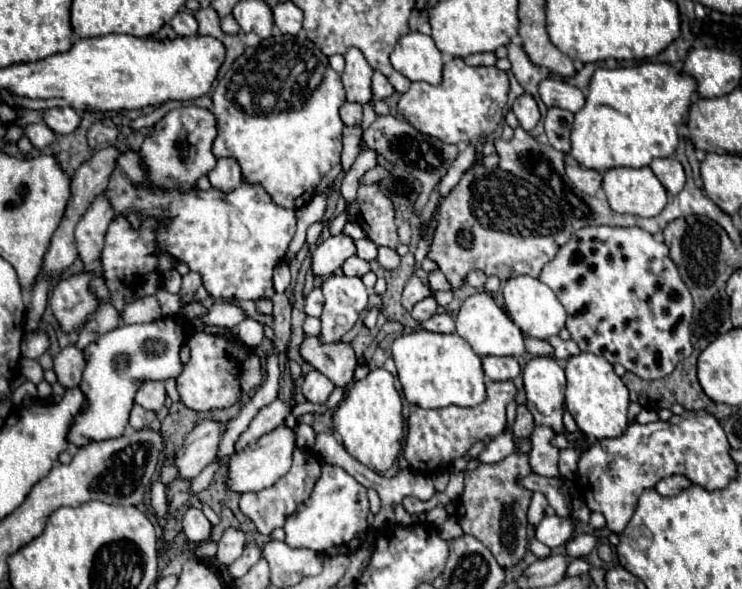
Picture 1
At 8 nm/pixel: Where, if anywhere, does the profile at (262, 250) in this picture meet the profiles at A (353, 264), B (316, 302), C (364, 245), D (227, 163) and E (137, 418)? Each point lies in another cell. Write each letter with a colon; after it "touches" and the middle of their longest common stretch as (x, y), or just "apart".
A: apart
B: apart
C: apart
D: touches (228, 190)
E: apart

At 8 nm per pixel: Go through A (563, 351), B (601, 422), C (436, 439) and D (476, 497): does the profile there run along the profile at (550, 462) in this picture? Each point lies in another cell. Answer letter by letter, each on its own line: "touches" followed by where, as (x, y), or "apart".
A: apart
B: apart
C: apart
D: touches (529, 462)

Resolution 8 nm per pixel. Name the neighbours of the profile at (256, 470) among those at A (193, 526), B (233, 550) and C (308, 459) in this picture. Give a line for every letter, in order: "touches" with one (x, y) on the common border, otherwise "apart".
A: apart
B: apart
C: touches (279, 479)

